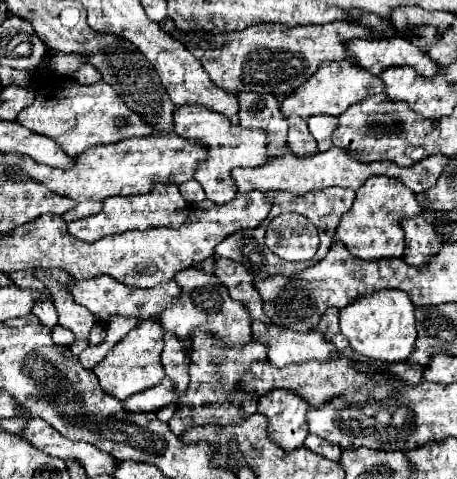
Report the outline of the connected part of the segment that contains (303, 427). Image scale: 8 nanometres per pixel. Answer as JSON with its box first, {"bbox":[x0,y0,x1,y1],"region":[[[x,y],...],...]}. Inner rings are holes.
{"bbox":[258,389,310,451],"region":[[[276,389],[258,399],[258,413],[268,419],[268,437],[286,451],[294,451],[304,443],[308,435],[308,409],[310,405],[302,397],[286,393],[286,389]]]}

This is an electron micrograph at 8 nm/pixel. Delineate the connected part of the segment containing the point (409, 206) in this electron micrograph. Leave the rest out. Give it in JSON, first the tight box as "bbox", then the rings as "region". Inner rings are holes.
{"bbox":[336,175,422,261],"region":[[[374,175],[358,191],[350,211],[346,211],[336,229],[336,239],[346,245],[346,249],[364,261],[378,261],[384,257],[402,257],[404,253],[404,231],[400,221],[404,217],[414,217],[422,213],[416,201],[416,193],[410,193],[398,179]]]}

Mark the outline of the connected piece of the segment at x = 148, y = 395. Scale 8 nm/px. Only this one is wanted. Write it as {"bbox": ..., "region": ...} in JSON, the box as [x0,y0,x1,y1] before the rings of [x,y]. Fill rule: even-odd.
{"bbox":[122,377,178,413],"region":[[[170,377],[162,379],[158,385],[124,399],[122,409],[128,413],[156,413],[156,411],[172,405],[178,399],[176,387],[172,383],[174,381]]]}

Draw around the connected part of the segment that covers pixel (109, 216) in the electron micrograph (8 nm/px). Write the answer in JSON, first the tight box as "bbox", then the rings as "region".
{"bbox":[68,183,190,243],"region":[[[154,183],[152,191],[146,195],[132,195],[132,197],[108,197],[104,201],[104,211],[100,211],[98,215],[86,217],[86,219],[78,219],[72,221],[68,225],[70,235],[74,235],[80,241],[86,243],[94,243],[102,237],[110,237],[116,233],[124,233],[124,231],[146,231],[146,229],[154,229],[154,227],[180,227],[186,217],[188,217],[190,205],[182,199],[178,185],[174,183]]]}

